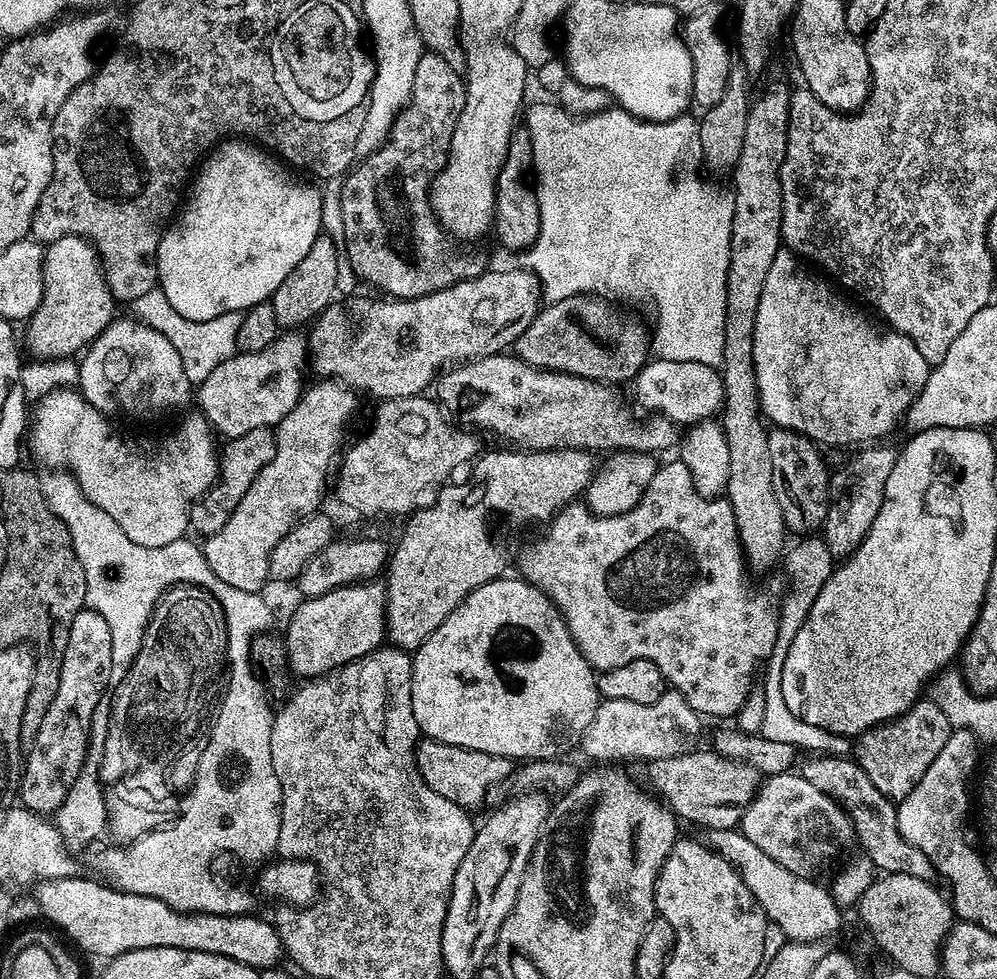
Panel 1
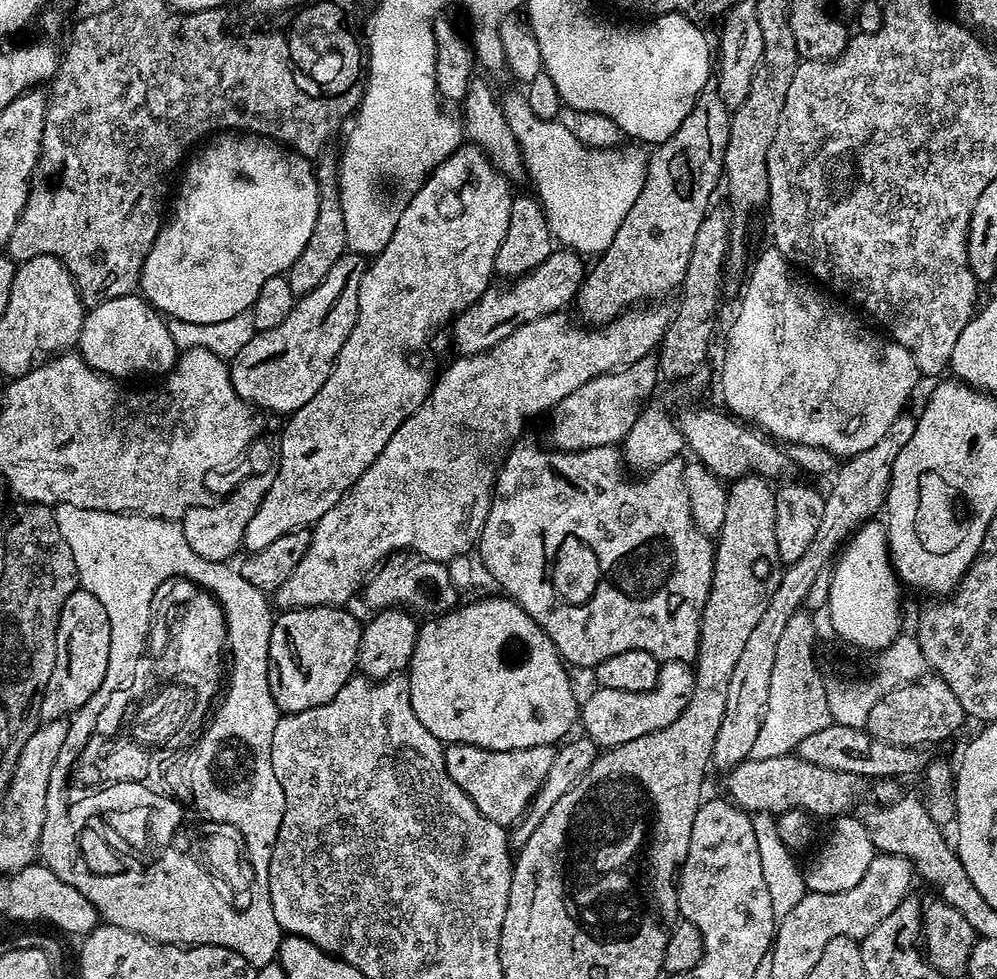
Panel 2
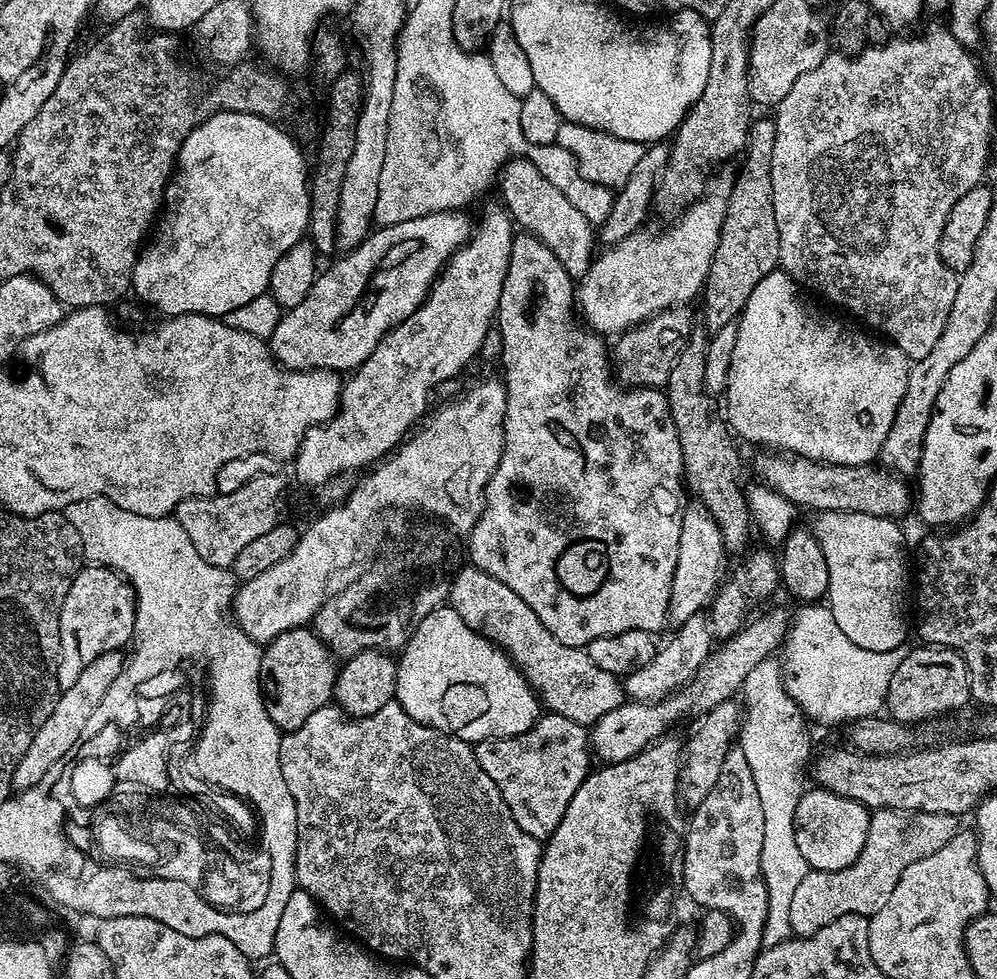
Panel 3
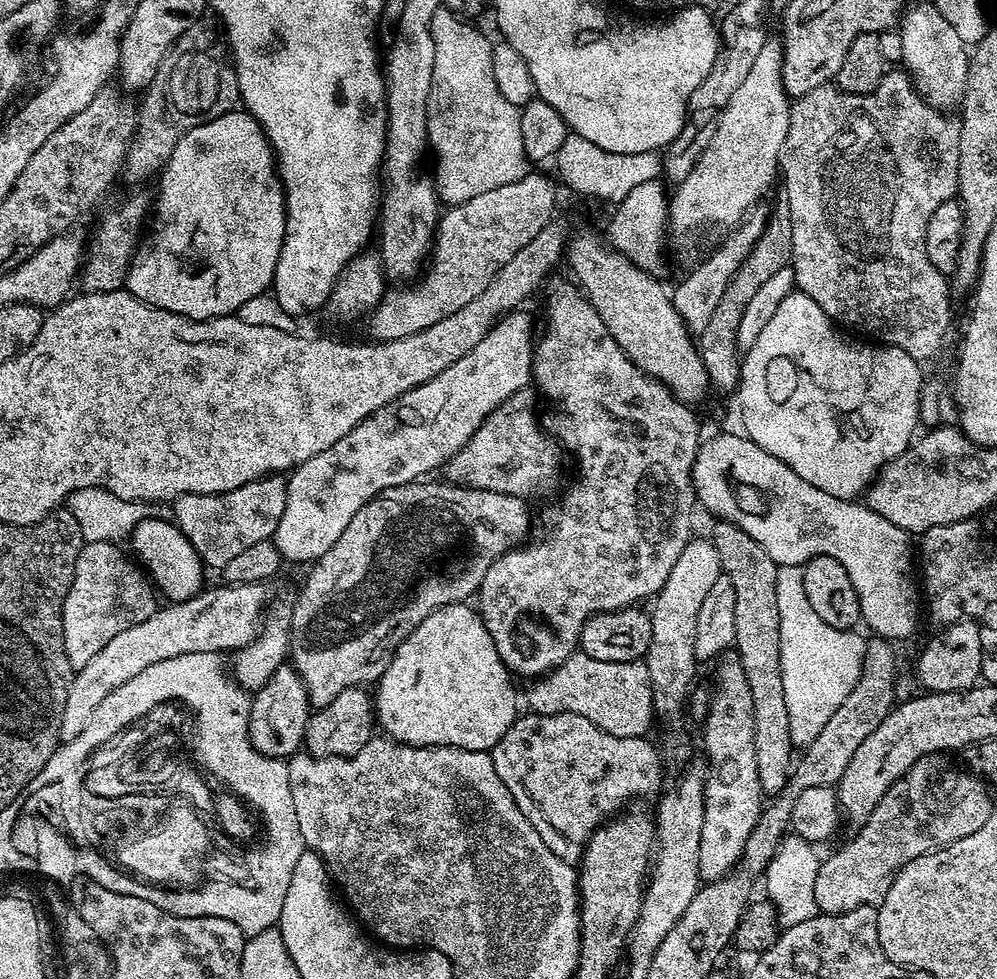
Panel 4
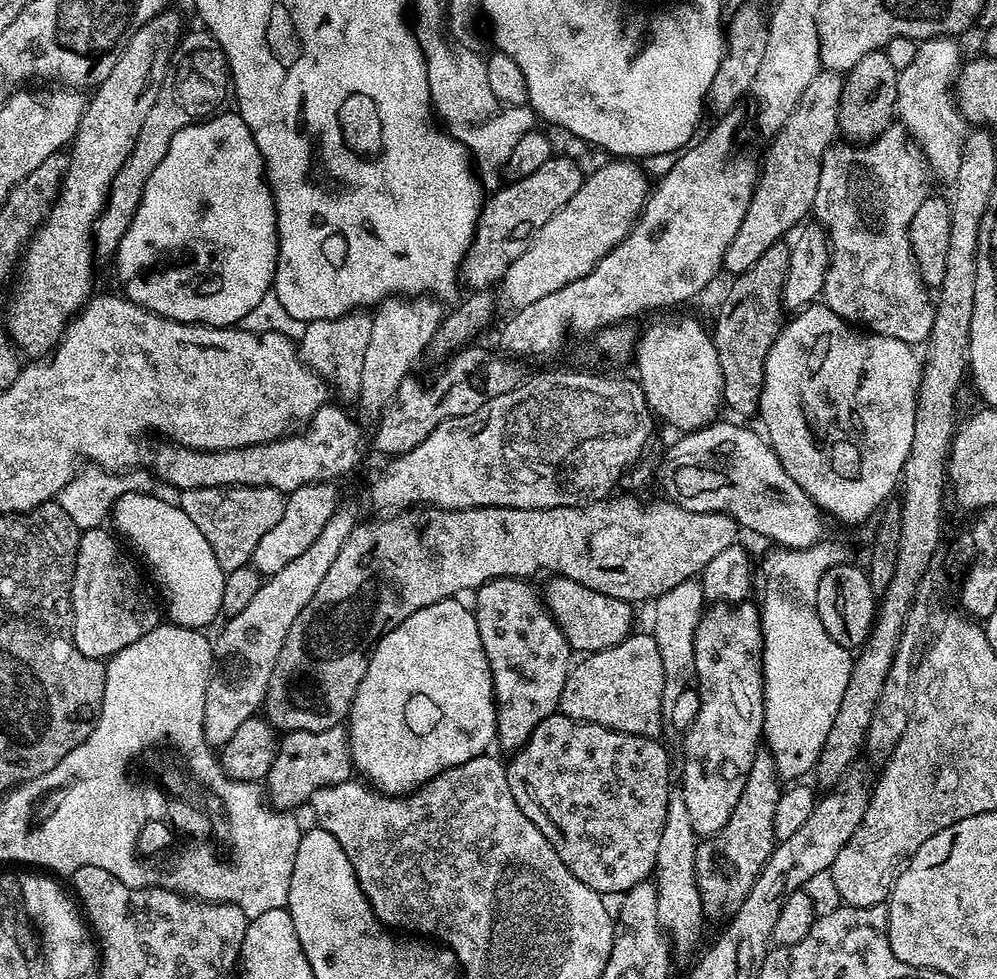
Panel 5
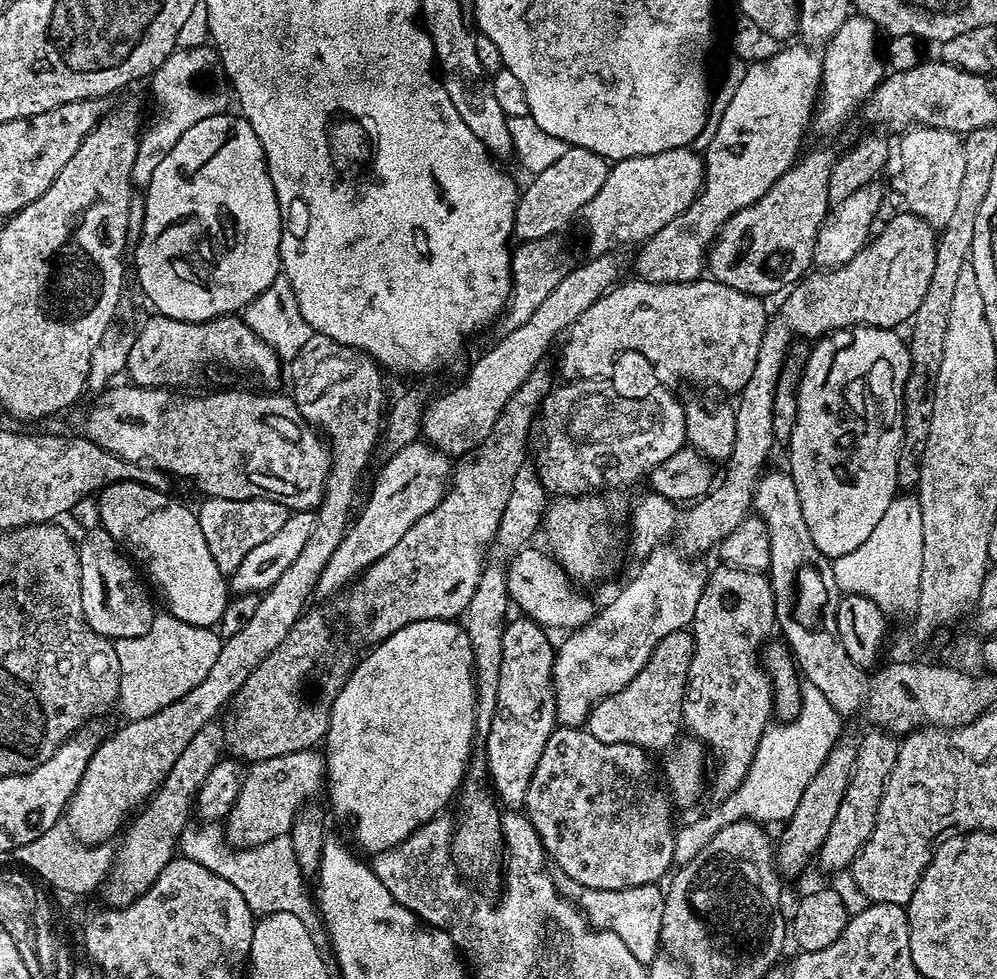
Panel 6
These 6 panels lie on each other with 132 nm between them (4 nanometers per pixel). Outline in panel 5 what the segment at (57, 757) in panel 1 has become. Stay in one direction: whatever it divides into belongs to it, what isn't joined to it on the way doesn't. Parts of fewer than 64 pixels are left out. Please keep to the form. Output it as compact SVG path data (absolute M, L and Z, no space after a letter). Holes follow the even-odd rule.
M107 527L83 529L76 551L76 572L72 575L72 641L86 658L101 662L138 642L162 620L161 609L159 612L148 597L139 570L128 561L129 553L122 544L120 549L119 543Z

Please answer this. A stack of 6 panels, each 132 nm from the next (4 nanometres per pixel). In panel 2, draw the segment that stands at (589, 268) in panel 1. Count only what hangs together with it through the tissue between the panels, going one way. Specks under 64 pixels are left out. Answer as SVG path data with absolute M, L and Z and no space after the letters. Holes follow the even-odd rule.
M523 91L512 92L503 97L502 107L506 122L510 122L510 130L514 130L516 143L520 145L520 152L524 155L524 166L527 179L532 179L535 195L538 197L544 217L548 219L548 228L553 237L563 247L571 248L573 252L581 254L599 254L610 246L612 239L618 234L622 226L622 218L626 218L626 210L634 206L638 194L644 185L644 170L646 167L646 152L643 147L624 148L592 148L570 134L565 126L557 119L543 120L538 118L525 100Z

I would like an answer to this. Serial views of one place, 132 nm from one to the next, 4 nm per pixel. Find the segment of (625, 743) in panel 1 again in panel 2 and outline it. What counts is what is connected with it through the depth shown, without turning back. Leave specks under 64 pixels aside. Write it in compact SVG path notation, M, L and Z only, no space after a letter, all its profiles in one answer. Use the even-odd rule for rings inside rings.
M666 660L660 665L658 682L652 690L631 692L630 690L610 690L597 687L582 700L582 724L586 736L604 750L617 748L619 744L634 742L642 734L662 730L686 710L694 694L695 671L685 661Z

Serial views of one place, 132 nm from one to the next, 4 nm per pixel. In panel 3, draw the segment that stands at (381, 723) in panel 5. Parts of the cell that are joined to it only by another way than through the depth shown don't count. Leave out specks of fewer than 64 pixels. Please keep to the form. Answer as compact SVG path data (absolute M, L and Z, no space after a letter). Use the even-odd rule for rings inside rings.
M441 606L426 614L399 653L394 700L419 724L469 742L490 740L498 736L517 736L530 730L530 726L534 726L534 722L542 715L542 705L536 693L511 658L481 632L466 626L466 622L462 622L460 615L450 606Z

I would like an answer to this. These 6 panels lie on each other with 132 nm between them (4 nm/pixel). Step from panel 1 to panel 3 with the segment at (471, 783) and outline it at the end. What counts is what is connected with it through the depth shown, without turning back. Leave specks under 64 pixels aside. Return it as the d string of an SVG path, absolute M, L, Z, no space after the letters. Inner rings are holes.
M548 712L541 715L539 720L517 736L498 736L490 740L479 741L474 748L478 758L478 766L494 778L494 786L502 794L514 822L522 826L526 834L530 834L535 840L547 841L554 834L558 822L566 814L566 806L570 806L570 798L584 784L584 779L590 775L588 768L588 756L590 758L590 732L587 727L570 718L562 718L562 714Z

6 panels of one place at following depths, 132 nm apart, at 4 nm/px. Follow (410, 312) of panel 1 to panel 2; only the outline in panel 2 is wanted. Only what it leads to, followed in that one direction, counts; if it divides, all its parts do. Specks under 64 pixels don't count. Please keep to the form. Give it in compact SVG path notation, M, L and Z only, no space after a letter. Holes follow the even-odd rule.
M560 246L548 255L546 262L542 262L537 268L527 272L525 276L517 276L511 282L500 282L500 285L497 283L489 287L486 295L479 296L468 309L451 321L452 340L456 343L457 348L455 351L462 356L473 356L479 352L485 352L492 348L505 329L513 332L526 322L534 322L538 318L549 316L551 312L567 309L575 301L576 292L585 278L586 263L584 264L584 260L585 257L581 253ZM489 298L508 300L513 312L504 320L503 310L492 308L491 302L488 301Z

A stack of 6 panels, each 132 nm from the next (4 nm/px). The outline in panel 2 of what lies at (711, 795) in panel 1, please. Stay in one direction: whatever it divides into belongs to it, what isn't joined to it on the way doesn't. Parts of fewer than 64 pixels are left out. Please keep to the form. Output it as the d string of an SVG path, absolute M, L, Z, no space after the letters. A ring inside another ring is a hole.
M789 754L778 758L746 759L727 769L724 788L727 799L749 814L757 812L802 811L813 817L841 817L851 813L852 803L864 792L865 777L846 774L842 770L828 770L826 766L814 766L801 756Z

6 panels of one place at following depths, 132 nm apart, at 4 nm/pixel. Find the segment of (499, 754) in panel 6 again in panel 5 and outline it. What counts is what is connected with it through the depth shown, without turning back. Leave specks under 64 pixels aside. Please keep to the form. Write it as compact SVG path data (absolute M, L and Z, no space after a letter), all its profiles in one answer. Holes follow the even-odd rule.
M501 578L499 580L489 580L480 588L475 589L474 597L476 596L476 604L474 603L474 611L476 621L478 622L478 634L482 634L482 646L486 650L486 658L490 662L490 670L492 671L492 689L496 695L496 740L504 748L515 750L528 741L530 734L534 734L534 730L538 726L538 722L542 722L548 716L553 715L560 707L560 695L568 681L570 671L570 663L568 659L574 656L571 648L568 647L566 638L562 634L562 630L556 624L556 619L552 617L548 611L548 605L544 603L544 597L539 591L536 592L531 588L529 581L524 578Z

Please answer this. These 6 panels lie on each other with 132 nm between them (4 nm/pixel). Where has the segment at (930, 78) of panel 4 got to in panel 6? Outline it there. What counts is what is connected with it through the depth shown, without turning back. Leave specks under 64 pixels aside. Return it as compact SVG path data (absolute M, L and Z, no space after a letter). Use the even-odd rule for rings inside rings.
M912 126L903 133L900 140L900 180L904 183L903 207L922 218L934 229L941 229L950 222L958 203L958 186L962 186L962 166L964 165L964 148L957 133L947 132L944 128Z

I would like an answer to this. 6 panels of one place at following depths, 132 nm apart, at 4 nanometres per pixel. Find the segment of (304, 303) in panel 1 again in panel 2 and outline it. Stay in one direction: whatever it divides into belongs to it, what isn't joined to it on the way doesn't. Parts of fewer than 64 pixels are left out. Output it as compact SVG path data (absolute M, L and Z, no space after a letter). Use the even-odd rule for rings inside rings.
M323 157L314 168L316 185L319 188L318 213L314 220L314 229L311 230L305 249L302 250L286 273L290 288L297 296L314 290L315 286L318 286L318 283L326 278L338 258L347 251L346 222L343 217L339 186L339 163L335 157L325 158Z

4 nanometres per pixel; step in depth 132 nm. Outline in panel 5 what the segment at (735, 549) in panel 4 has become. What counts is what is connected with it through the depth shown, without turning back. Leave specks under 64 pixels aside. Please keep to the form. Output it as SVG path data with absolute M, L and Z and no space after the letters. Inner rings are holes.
M761 746L754 754L746 786L742 786L742 798L738 798L738 806L734 806L726 826L696 845L694 874L700 901L709 917L731 918L746 902L758 874L778 843L774 834L774 810L781 791L782 777L776 771L772 753Z

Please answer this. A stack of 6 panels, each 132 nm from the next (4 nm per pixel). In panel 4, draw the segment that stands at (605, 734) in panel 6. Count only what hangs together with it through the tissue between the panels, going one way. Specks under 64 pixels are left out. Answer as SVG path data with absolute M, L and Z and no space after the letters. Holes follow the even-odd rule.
M579 650L572 653L559 666L551 672L539 677L536 684L528 692L528 708L538 714L562 714L573 712L582 714L582 718L590 718L594 726L606 730L606 734L614 734L618 738L647 737L648 727L654 721L652 707L652 683L648 666L644 660L634 662L598 662L598 658L590 658Z

